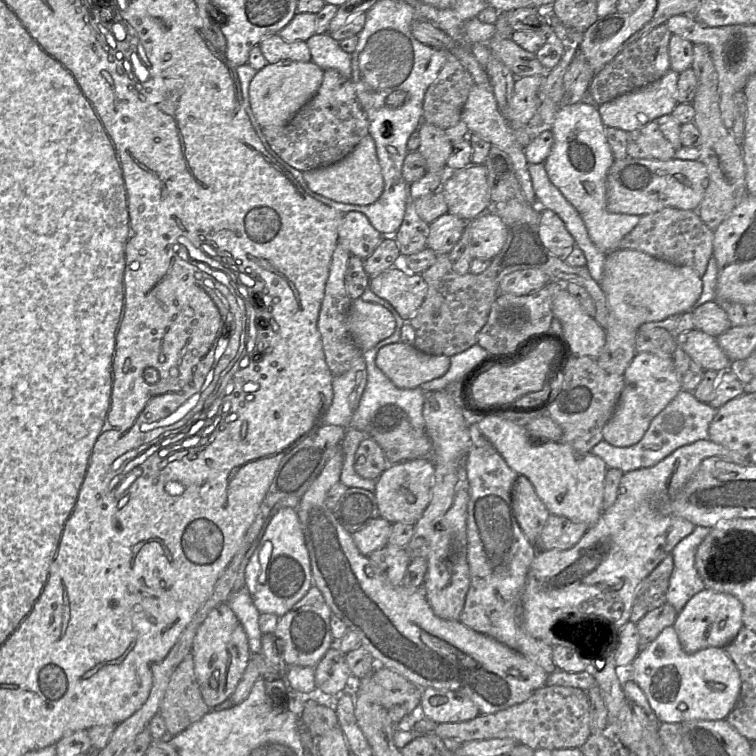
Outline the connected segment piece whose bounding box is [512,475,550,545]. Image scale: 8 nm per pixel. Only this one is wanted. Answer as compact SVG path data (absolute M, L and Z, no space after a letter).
M519 475L512 491L515 518L527 539L534 545L550 515L531 482Z

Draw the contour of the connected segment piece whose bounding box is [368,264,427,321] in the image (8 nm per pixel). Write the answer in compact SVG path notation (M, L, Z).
M402 264L372 276L368 288L388 301L405 321L415 314L427 293L422 275L410 273Z

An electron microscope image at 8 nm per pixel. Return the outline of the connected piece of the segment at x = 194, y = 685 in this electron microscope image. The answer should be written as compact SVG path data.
M189 653L173 672L158 714L164 719L168 733L176 736L202 719L209 711L210 708L202 697L195 675L193 654Z

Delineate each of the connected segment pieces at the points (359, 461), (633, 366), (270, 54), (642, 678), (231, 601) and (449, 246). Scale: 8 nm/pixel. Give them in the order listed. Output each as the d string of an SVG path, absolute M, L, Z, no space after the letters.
M365 438L359 444L354 460L354 470L359 476L377 480L388 465L382 448L374 440Z
M650 352L637 353L626 368L623 377L624 388L613 415L602 430L603 440L616 447L628 447L638 443L651 421L682 390L673 357L662 358Z
M274 34L264 38L258 46L269 64L311 61L311 53L306 41L288 42L280 35Z
M673 626L664 628L653 642L640 650L629 671L630 679L642 689L660 723L726 720L734 708L741 690L739 670L724 648L708 647L688 654L682 649Z
M246 587L239 591L234 591L226 602L247 635L249 649L253 655L261 655L262 632L259 628L260 612L253 604L251 596Z
M446 213L429 224L427 247L436 254L449 254L459 241L468 222Z

